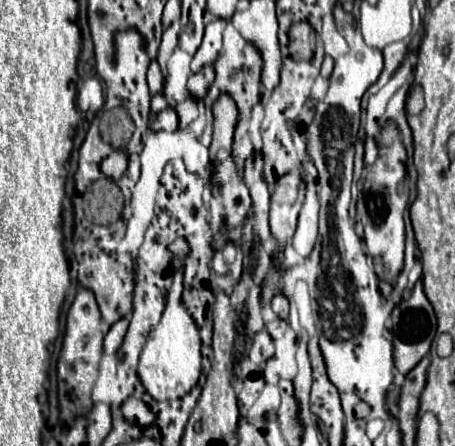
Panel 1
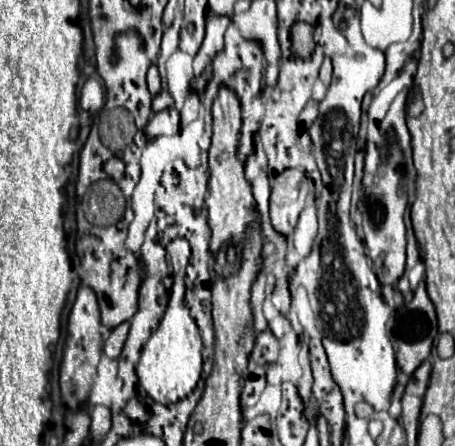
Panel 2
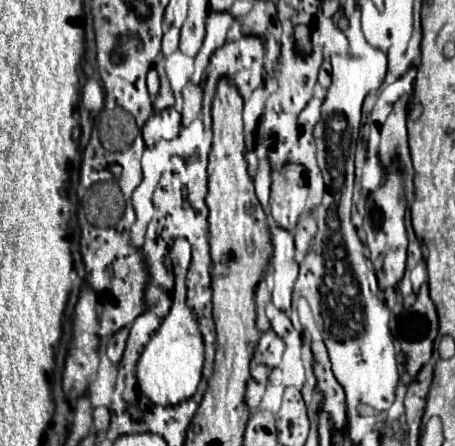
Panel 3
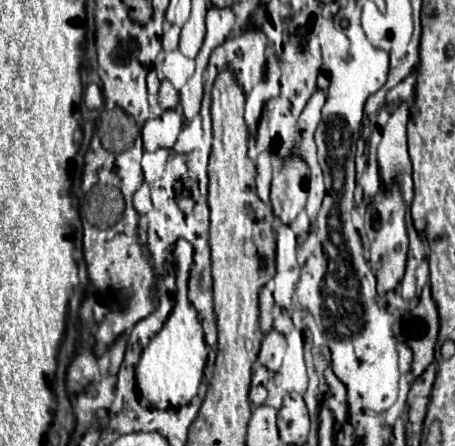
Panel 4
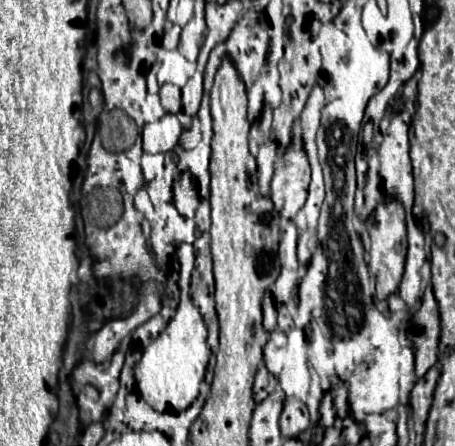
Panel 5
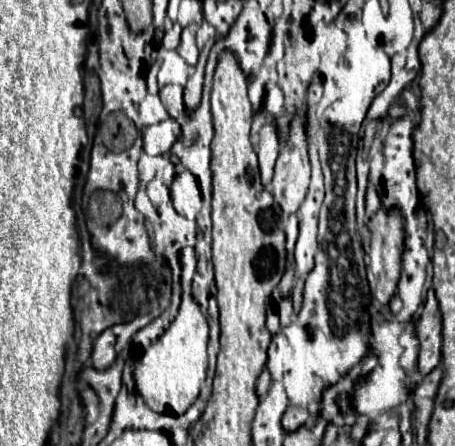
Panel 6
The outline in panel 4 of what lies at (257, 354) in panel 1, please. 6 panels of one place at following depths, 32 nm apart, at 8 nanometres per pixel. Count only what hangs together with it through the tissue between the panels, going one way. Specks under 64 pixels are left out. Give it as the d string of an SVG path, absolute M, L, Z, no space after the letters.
M268 334L260 348L260 362L270 372L278 372L284 354L286 354L286 338L282 334Z

